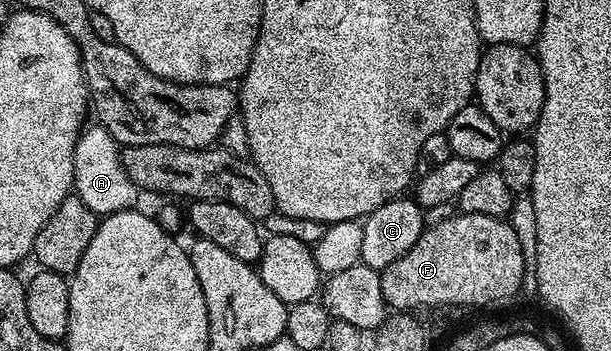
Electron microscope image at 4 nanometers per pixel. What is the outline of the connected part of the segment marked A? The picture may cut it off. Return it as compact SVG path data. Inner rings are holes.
M100 123L86 124L77 137L73 156L73 193L98 215L118 213L138 204L139 190L123 167L117 140Z

